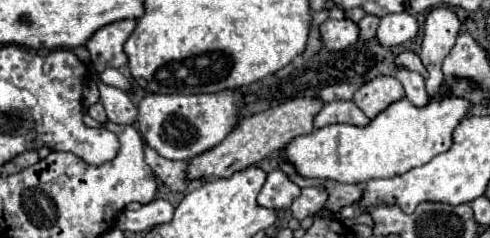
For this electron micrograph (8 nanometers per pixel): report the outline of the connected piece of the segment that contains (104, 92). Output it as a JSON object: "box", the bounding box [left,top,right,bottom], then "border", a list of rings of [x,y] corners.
{"box":[93,74,137,124],"border":[[[93,74],[93,76],[99,84],[101,104],[105,106],[107,120],[115,122],[115,124],[133,124],[137,120],[137,108],[133,106],[129,96],[119,88],[113,88],[113,86],[107,86],[107,84],[99,82],[97,74]]]}

